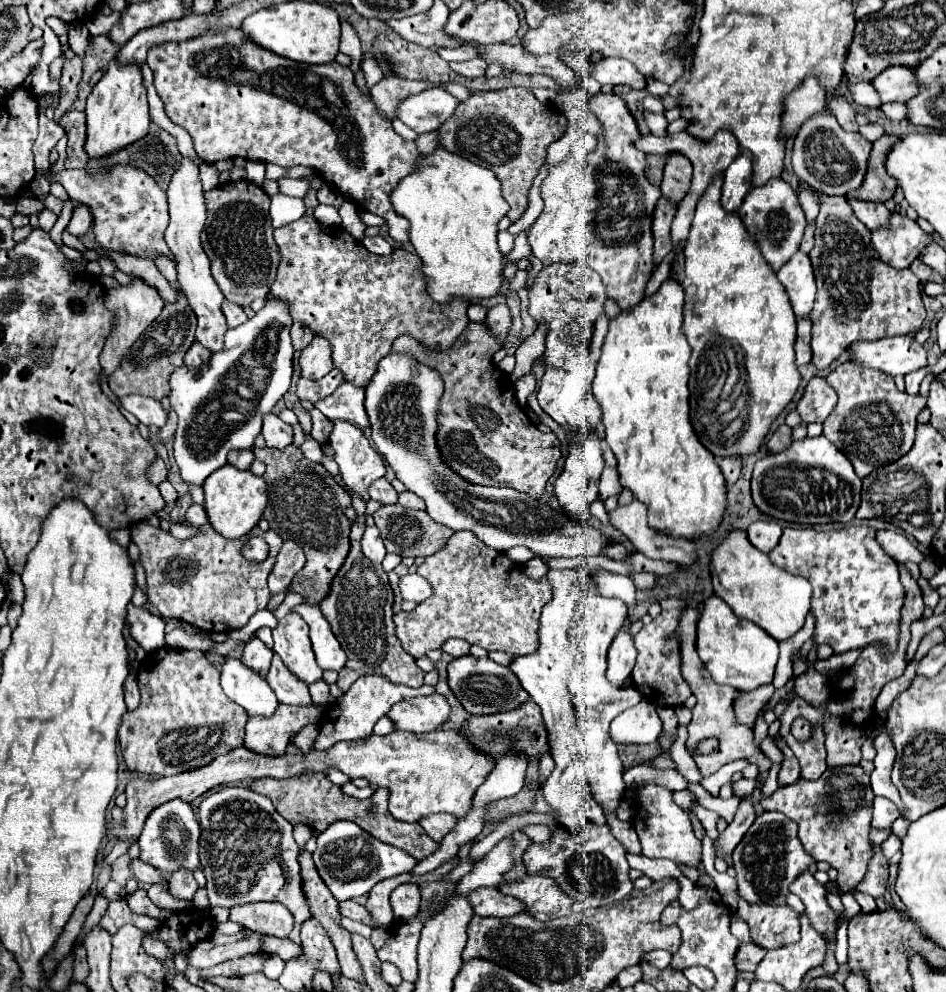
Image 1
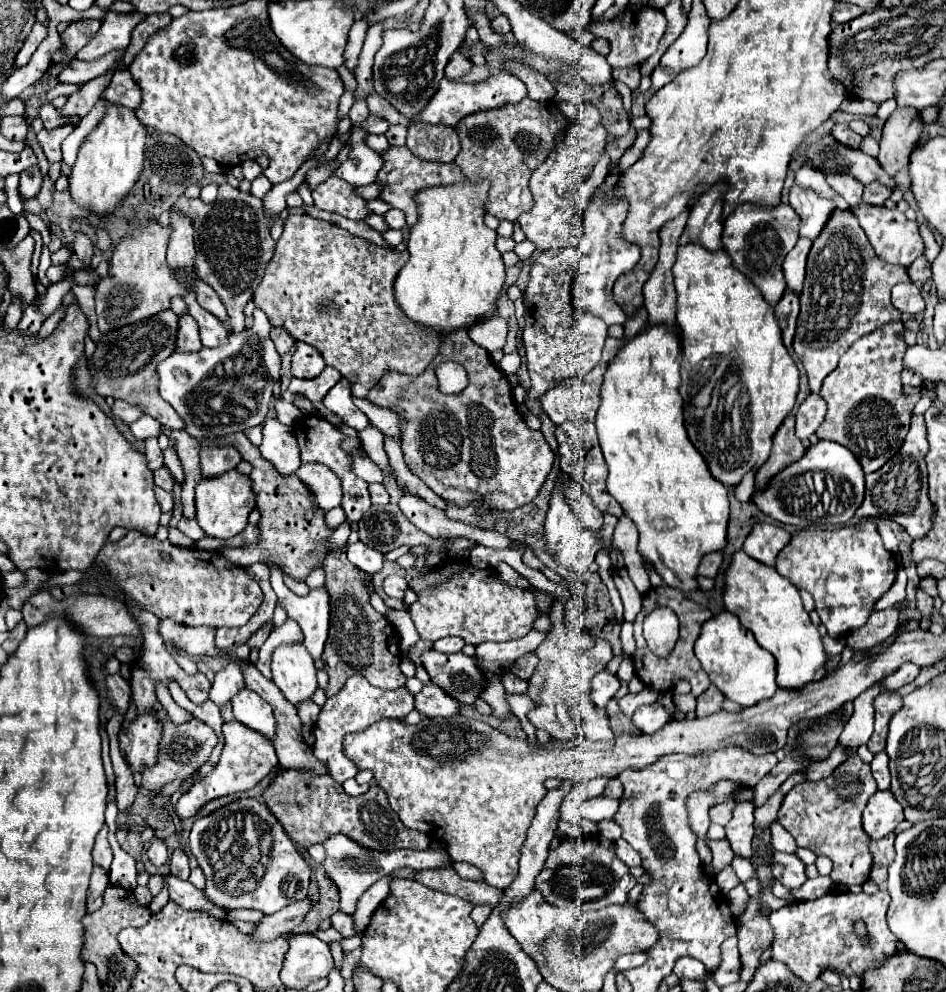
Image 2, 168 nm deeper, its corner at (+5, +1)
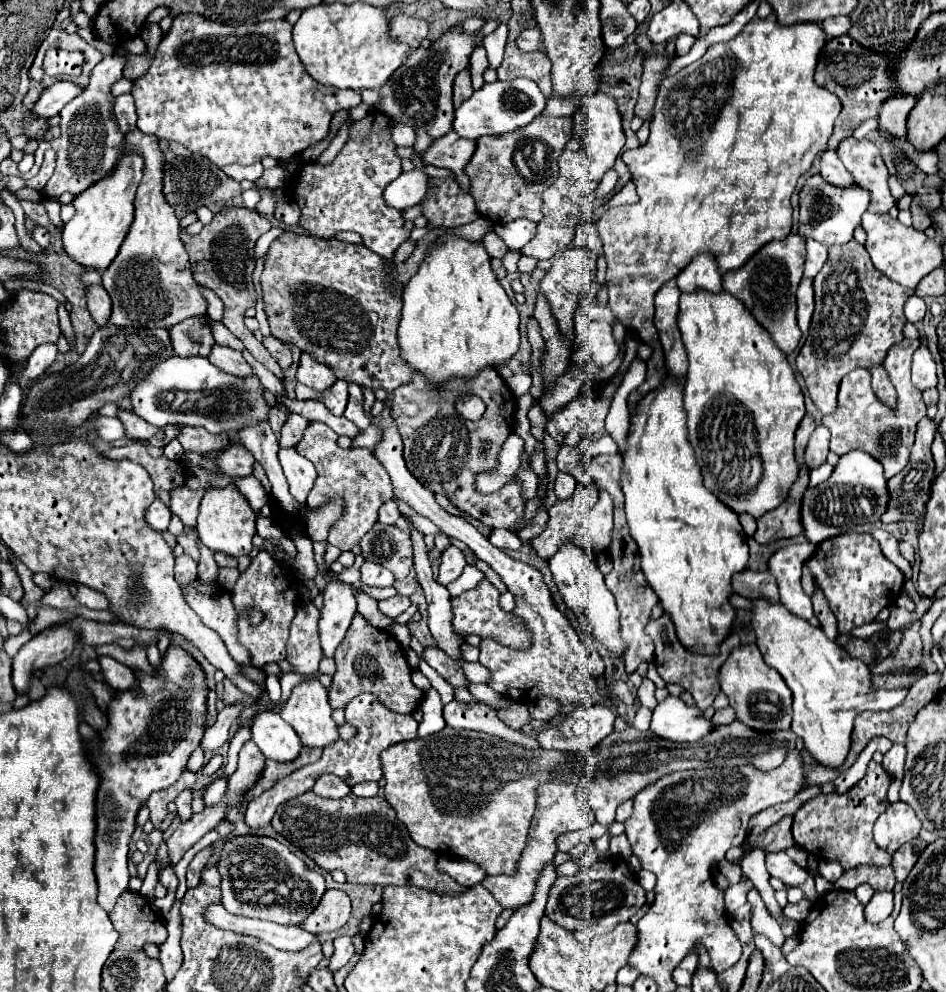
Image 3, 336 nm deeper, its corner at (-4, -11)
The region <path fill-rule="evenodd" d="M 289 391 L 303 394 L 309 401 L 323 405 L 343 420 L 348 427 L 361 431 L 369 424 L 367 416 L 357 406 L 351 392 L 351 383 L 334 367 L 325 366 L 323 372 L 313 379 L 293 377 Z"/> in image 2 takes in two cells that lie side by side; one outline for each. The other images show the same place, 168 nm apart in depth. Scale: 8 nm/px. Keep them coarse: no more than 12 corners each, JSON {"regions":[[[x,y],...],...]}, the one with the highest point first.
{"regions":[[[325,366],[313,379],[293,377],[289,391],[303,394],[319,405],[342,379],[334,367]],[[345,377],[331,388],[323,405],[348,427],[369,424]]]}

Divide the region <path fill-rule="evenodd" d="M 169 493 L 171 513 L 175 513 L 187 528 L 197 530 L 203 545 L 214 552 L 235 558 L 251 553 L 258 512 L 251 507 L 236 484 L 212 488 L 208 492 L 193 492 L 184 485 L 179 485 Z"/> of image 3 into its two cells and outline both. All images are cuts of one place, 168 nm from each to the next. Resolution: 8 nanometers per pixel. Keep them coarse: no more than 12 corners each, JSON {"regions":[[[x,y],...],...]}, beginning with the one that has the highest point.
{"regions":[[[236,484],[202,496],[195,530],[212,551],[252,551],[257,513]],[[179,485],[169,491],[171,513],[196,528],[205,492]]]}

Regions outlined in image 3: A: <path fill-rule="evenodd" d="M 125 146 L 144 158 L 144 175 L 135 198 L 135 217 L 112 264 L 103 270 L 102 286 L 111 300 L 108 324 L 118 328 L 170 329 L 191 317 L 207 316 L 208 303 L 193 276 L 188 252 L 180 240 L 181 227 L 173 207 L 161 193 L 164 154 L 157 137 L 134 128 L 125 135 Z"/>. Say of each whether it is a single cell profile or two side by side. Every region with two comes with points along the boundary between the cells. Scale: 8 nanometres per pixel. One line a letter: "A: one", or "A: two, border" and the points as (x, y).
A: one

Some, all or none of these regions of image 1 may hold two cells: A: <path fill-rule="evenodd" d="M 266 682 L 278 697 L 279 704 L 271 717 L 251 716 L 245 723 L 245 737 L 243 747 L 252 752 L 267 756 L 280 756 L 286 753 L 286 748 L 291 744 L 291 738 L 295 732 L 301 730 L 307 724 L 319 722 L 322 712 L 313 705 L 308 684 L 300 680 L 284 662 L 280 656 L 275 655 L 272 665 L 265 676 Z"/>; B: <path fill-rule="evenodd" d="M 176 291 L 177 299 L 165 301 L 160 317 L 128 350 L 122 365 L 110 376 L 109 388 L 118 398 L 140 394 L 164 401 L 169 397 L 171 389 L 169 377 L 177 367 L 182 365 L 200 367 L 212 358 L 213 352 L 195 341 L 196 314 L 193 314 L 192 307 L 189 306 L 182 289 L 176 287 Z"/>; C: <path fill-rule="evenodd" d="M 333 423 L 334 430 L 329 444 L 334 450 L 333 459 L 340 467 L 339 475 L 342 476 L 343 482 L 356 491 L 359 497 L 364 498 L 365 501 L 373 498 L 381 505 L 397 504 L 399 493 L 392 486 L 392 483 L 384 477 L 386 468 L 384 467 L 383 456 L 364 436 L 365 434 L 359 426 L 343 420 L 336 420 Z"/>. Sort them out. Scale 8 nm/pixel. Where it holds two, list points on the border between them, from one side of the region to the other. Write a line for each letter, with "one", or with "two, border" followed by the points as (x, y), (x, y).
A: two, border (279, 702), (296, 704), (312, 705)
B: two, border (194, 340), (183, 355), (182, 361), (184, 364)
C: two, border (383, 477), (378, 477), (367, 488), (367, 494), (370, 497)

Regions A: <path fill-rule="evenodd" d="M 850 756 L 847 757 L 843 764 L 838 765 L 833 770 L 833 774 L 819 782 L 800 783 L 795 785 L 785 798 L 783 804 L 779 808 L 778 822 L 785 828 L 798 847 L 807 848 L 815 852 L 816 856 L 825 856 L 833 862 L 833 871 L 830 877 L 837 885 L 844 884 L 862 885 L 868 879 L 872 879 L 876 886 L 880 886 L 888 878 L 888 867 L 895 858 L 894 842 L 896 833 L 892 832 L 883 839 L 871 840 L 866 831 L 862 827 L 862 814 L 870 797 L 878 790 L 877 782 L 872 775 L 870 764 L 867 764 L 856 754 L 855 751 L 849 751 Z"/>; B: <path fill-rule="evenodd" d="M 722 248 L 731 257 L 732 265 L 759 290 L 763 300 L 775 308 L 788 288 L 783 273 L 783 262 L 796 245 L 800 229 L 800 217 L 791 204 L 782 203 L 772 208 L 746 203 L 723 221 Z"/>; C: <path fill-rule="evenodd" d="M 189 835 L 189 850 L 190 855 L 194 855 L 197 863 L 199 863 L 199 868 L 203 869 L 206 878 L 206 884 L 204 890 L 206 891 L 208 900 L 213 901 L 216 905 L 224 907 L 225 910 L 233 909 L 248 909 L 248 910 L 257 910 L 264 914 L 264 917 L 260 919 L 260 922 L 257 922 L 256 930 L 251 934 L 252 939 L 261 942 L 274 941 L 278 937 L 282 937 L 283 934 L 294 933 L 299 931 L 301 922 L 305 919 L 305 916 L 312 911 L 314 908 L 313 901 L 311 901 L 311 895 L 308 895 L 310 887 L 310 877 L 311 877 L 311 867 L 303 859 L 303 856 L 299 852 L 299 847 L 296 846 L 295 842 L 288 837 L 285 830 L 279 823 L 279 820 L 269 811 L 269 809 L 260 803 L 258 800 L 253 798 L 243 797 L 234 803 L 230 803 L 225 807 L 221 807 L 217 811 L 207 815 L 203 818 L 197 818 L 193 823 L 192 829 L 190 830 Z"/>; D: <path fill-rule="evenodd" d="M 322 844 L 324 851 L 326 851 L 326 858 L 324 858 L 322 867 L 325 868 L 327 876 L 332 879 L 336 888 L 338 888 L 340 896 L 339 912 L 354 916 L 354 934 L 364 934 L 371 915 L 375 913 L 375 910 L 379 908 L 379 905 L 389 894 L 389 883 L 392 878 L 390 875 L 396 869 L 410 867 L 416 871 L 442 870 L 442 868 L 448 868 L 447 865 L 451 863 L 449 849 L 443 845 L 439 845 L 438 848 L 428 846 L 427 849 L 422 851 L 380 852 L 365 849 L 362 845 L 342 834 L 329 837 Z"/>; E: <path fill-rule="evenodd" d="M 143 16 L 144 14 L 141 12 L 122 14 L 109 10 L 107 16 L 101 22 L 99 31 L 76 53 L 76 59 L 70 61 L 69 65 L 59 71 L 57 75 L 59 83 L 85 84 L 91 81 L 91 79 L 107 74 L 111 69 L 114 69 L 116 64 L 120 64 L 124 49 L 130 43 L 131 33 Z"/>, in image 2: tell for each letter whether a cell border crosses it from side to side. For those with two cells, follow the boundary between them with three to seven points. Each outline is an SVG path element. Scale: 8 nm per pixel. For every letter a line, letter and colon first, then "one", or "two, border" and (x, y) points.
A: two, border (871, 840), (868, 844), (871, 852), (870, 878)
B: one
C: two, border (307, 894), (304, 898), (264, 915)
D: two, border (389, 876), (381, 876), (358, 899), (354, 915)
E: two, border (123, 50), (115, 50), (91, 60), (76, 59)

